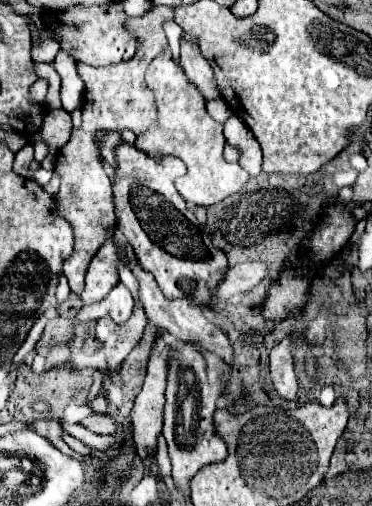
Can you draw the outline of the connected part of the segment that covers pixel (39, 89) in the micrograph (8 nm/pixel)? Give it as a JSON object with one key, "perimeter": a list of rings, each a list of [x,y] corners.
{"perimeter":[[[40,78],[40,80],[32,86],[32,92],[30,92],[32,100],[36,100],[36,102],[44,102],[44,98],[46,98],[46,90],[48,90],[48,80]]]}

